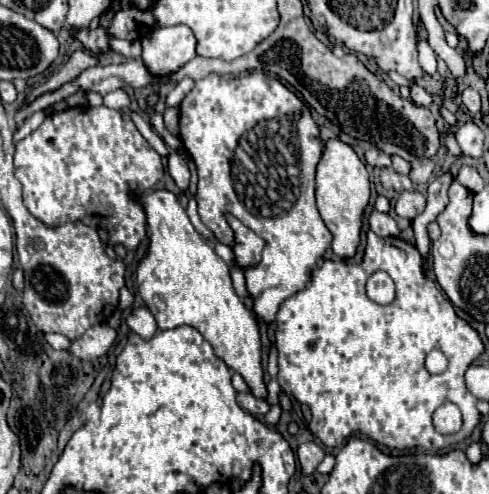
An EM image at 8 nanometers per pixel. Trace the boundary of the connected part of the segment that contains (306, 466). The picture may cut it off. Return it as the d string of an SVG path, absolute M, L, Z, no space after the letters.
M306 442L298 446L298 460L304 474L312 474L322 462L322 458L324 458L324 452L316 442Z

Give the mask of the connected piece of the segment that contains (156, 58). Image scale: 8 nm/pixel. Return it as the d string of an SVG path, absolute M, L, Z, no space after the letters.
M166 26L142 38L142 60L156 76L176 72L196 56L196 36L188 26Z

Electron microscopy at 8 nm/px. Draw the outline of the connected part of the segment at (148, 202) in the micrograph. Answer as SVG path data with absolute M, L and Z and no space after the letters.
M148 190L134 200L144 208L148 222L148 252L136 270L142 300L158 322L158 330L182 324L194 326L234 372L242 374L256 398L266 398L260 364L260 330L254 314L242 304L232 288L228 266L194 230L186 210L170 190Z

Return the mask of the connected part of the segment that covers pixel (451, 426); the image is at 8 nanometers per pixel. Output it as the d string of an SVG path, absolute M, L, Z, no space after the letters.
M442 404L436 412L434 412L434 428L440 434L454 434L462 428L462 414L460 408L454 404Z

